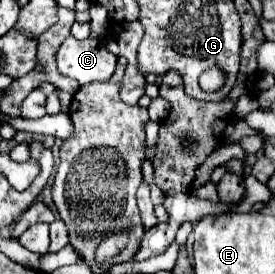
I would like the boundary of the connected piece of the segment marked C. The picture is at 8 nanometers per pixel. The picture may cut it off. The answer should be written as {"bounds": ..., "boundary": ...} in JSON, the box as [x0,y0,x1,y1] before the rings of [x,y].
{"bounds":[55,36,117,84],"boundary":[[[73,36],[63,40],[55,58],[59,72],[77,80],[79,84],[107,82],[113,76],[117,62],[117,56],[107,50],[103,40],[75,40]]]}

